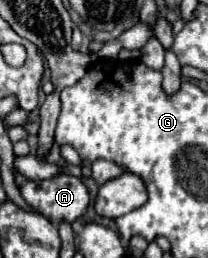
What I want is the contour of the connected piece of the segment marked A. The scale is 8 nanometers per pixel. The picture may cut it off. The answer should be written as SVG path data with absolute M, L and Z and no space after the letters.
M58 175L46 181L28 181L20 187L24 199L44 217L52 221L68 221L82 217L90 203L90 191L80 177Z

